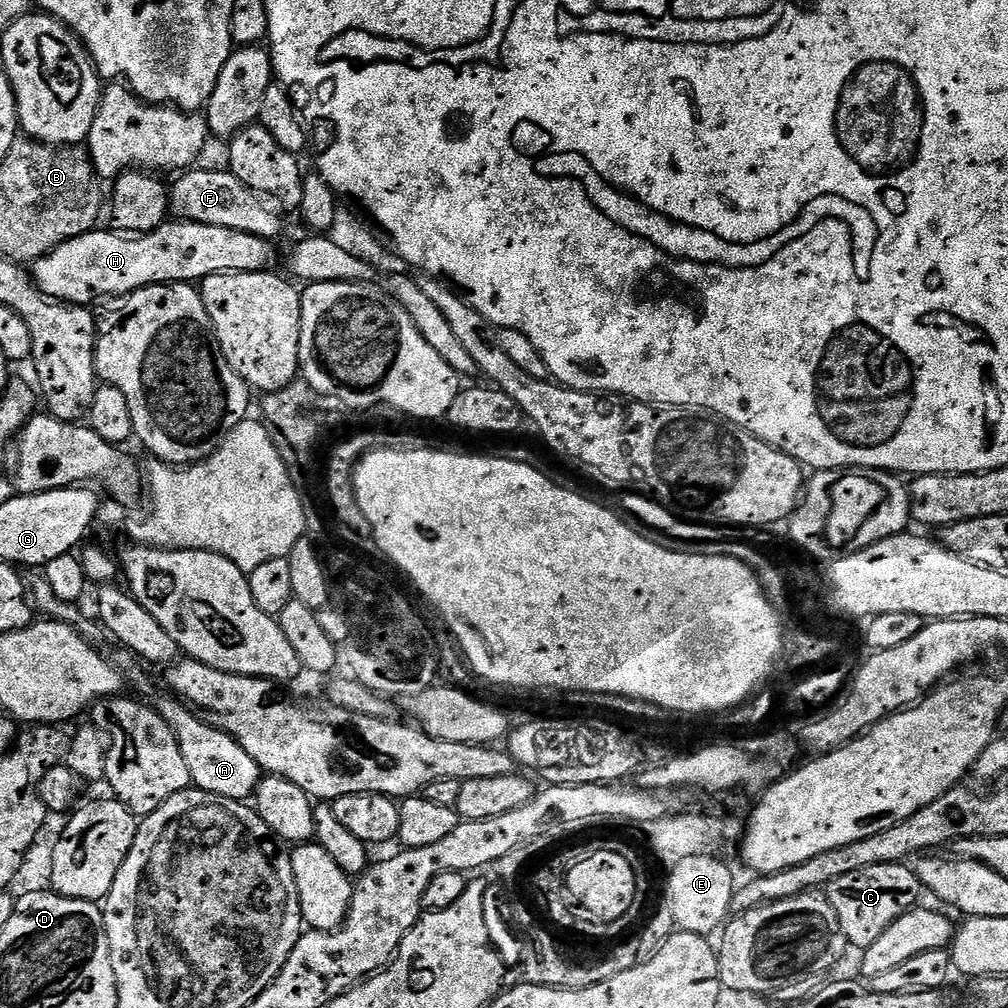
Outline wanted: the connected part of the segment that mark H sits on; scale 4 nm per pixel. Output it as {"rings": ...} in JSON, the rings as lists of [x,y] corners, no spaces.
{"rings":[[[173,219],[161,224],[153,232],[121,234],[115,230],[100,231],[93,230],[70,238],[31,265],[33,280],[48,299],[66,304],[92,306],[95,305],[95,300],[104,300],[107,296],[123,298],[131,292],[155,284],[187,284],[223,272],[266,272],[277,267],[277,245],[273,241],[244,233],[242,230],[226,230],[226,226],[206,226],[189,220]]]}

